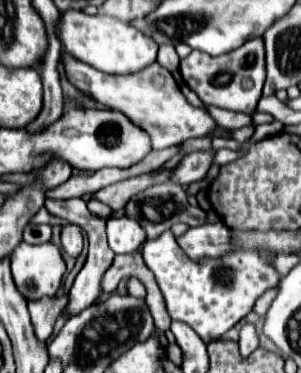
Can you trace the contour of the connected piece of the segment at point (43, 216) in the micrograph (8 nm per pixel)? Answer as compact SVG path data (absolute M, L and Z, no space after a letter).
M41 207L33 217L31 217L31 221L33 223L49 223L49 225L67 225L67 221L63 221L63 219L59 219L59 217L53 217L45 207Z

